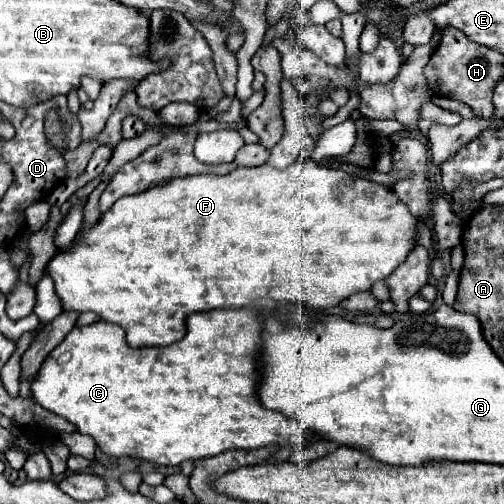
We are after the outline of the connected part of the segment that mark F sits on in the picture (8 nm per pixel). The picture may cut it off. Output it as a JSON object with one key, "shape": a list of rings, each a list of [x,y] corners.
{"shape":[[[303,156],[293,166],[285,170],[277,170],[273,166],[253,166],[245,168],[239,166],[233,172],[225,176],[215,174],[201,174],[201,176],[187,176],[187,178],[175,178],[169,180],[163,186],[149,188],[147,192],[141,192],[139,196],[125,196],[117,200],[95,226],[85,228],[85,232],[73,242],[71,250],[57,252],[51,262],[47,264],[47,274],[55,282],[55,290],[61,298],[63,310],[75,310],[75,312],[95,312],[105,322],[119,324],[125,334],[127,342],[133,348],[141,346],[169,346],[173,342],[179,342],[185,336],[185,322],[195,312],[209,312],[219,308],[245,308],[255,306],[259,302],[291,302],[315,310],[327,310],[341,300],[349,298],[351,294],[371,290],[371,286],[377,280],[385,280],[399,264],[405,262],[407,254],[417,244],[417,228],[419,218],[409,212],[409,208],[397,200],[397,194],[381,184],[375,184],[367,178],[359,178],[353,174],[347,174],[343,170],[333,170],[329,166],[317,164],[311,158]]]}

